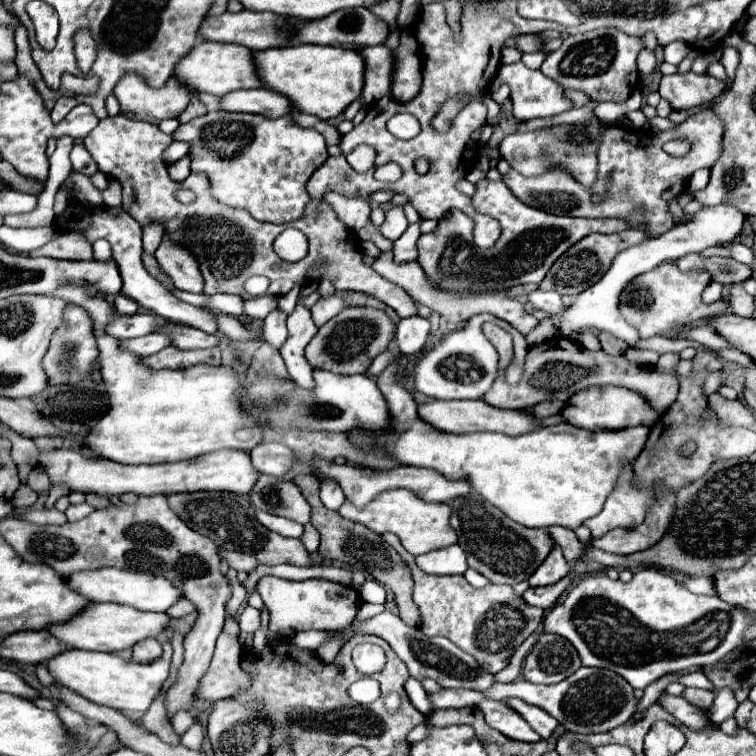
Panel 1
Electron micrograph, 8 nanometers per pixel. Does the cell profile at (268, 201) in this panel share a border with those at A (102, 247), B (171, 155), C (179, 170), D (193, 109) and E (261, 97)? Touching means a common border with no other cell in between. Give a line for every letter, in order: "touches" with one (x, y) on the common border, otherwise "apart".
A: apart
B: touches (186, 142)
C: touches (190, 162)
D: touches (192, 119)
E: touches (255, 113)

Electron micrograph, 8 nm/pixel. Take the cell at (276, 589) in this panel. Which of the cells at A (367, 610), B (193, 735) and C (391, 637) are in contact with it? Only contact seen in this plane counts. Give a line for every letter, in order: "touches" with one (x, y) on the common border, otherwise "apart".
A: touches (358, 610)
B: apart
C: touches (345, 627)

